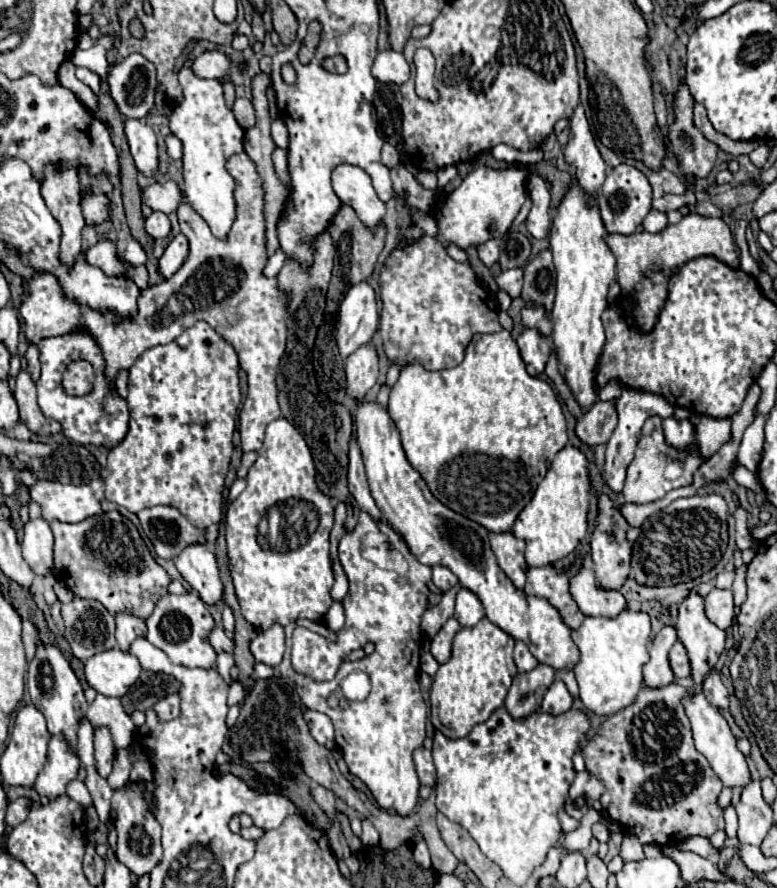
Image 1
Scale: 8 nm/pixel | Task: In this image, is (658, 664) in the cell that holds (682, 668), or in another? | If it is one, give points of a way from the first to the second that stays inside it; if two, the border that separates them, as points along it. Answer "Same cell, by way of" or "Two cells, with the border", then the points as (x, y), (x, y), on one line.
Two cells, with the border (676, 680), (675, 674), (671, 669), (669, 653), (671, 652), (673, 645), (678, 640)

